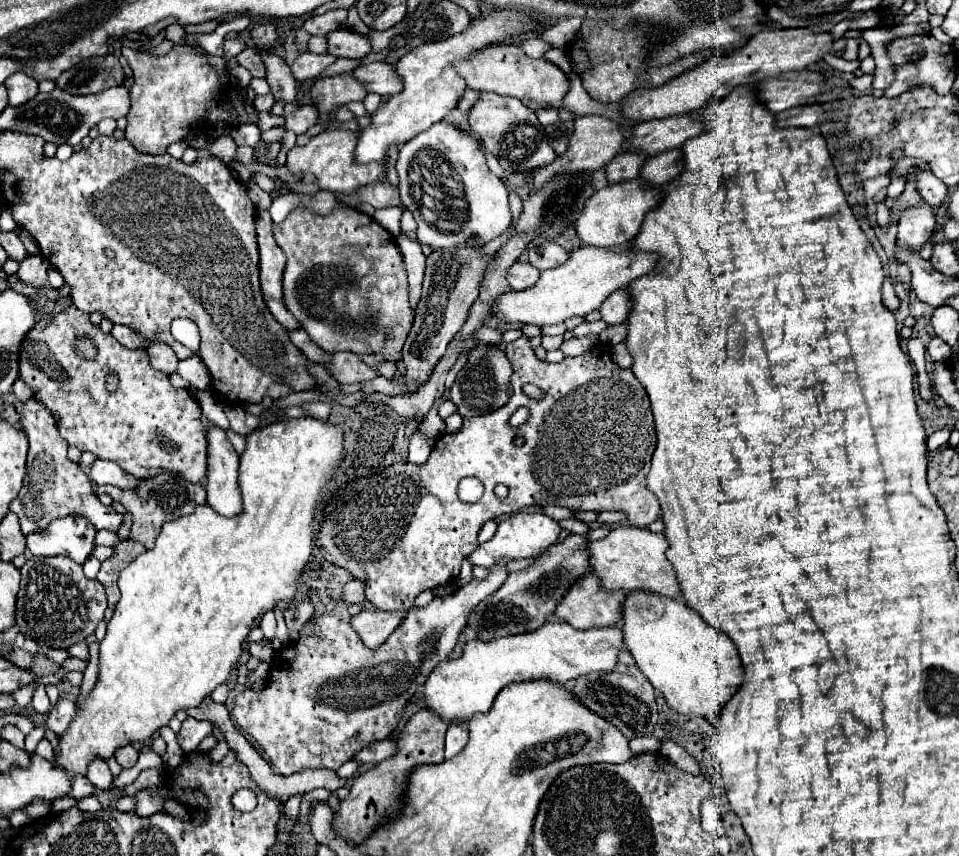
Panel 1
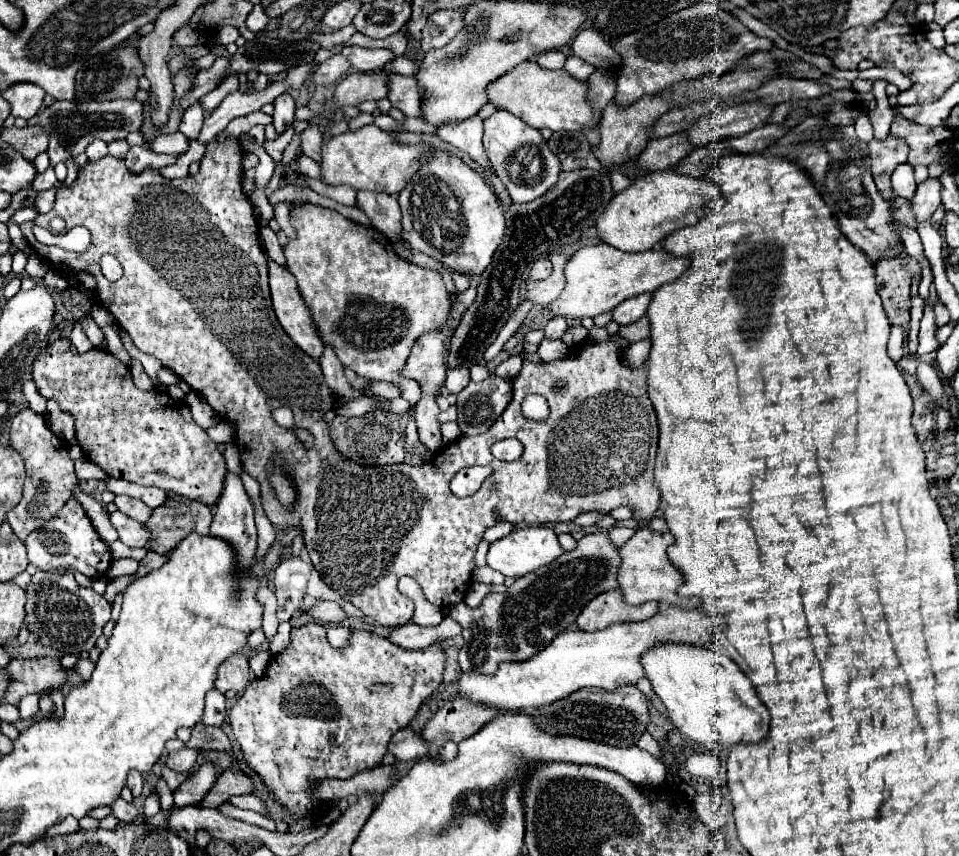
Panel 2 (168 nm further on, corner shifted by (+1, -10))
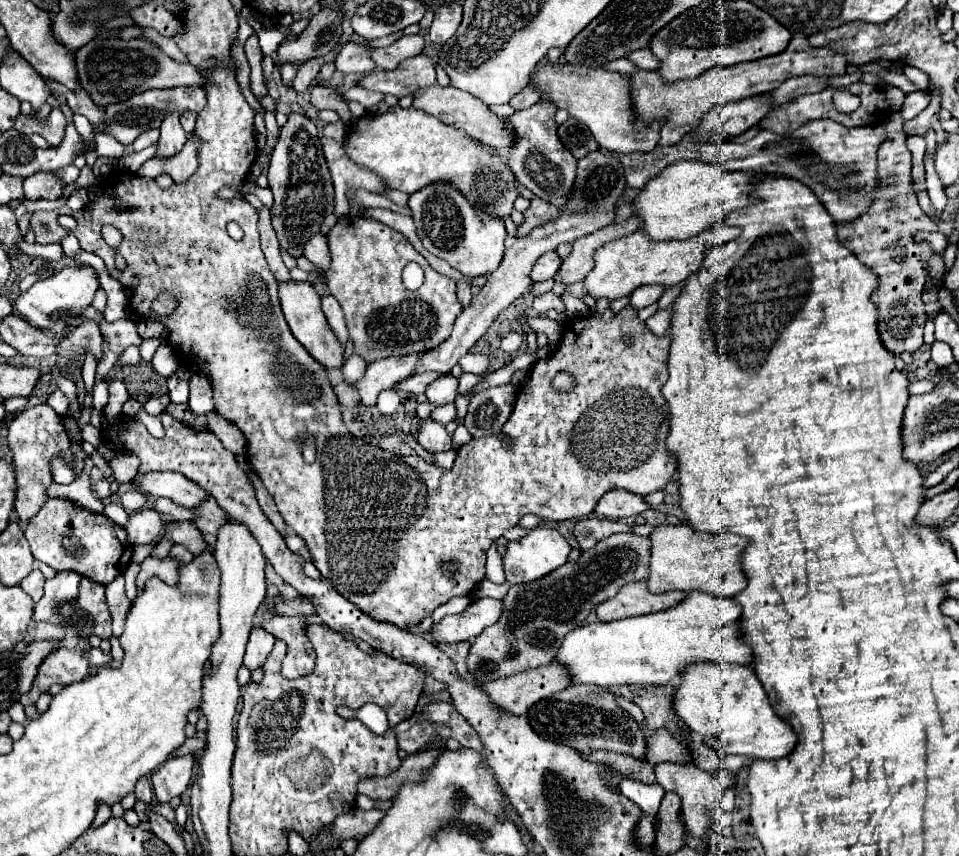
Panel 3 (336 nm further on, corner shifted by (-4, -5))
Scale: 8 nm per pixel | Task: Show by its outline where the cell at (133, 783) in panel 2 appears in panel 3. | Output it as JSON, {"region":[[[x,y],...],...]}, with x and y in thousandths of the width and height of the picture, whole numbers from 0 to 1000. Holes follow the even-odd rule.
{"region":[[[148,908],[148,910],[144,912],[144,917],[142,917],[142,931],[144,931],[146,936],[150,936],[152,940],[158,938],[161,926],[158,926],[158,917],[156,917],[156,910],[154,910],[154,908]]]}

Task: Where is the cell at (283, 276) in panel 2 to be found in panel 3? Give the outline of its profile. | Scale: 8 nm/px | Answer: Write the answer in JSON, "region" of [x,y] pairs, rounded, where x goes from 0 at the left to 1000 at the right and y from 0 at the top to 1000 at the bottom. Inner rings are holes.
{"region":[[[300,328],[300,331],[292,331],[290,340],[292,340],[292,356],[296,363],[298,377],[304,387],[304,391],[315,401],[315,405],[340,431],[357,429],[359,426],[359,403],[352,398],[352,394],[344,384],[344,380],[336,366],[336,359],[334,359],[334,347],[325,338],[325,333],[313,331],[313,328]]]}

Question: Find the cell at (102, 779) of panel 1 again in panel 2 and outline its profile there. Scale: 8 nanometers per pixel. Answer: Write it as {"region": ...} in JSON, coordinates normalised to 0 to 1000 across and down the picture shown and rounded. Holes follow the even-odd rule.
{"region":[[[122,932],[122,935],[116,939],[116,949],[118,949],[118,953],[124,956],[126,960],[139,960],[139,958],[143,958],[143,953],[145,953],[143,944],[141,944],[139,939],[130,937],[128,932]]]}

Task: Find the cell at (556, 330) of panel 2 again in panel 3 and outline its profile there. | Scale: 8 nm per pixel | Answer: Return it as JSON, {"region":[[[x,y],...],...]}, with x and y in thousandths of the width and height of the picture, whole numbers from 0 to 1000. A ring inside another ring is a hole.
{"region":[[[571,340],[562,347],[557,348],[556,360],[562,363],[571,363],[571,361],[580,361],[580,363],[588,363],[588,354],[586,349],[579,345],[576,340]]]}

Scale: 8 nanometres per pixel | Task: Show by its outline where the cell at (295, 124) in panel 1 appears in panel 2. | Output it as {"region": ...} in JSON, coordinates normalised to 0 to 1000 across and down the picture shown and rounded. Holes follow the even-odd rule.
{"region":[[[322,143],[322,147],[312,157],[312,164],[314,164],[314,180],[326,185],[328,189],[333,189],[335,185],[335,168],[337,168],[337,157],[335,152],[331,150],[328,143]]]}

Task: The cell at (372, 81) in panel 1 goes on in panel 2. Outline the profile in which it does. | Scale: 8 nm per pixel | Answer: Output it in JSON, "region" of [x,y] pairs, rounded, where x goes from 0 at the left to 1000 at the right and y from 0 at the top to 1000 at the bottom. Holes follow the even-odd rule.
{"region":[[[408,86],[404,93],[404,114],[410,126],[418,129],[422,136],[437,136],[437,100],[429,89]]]}

